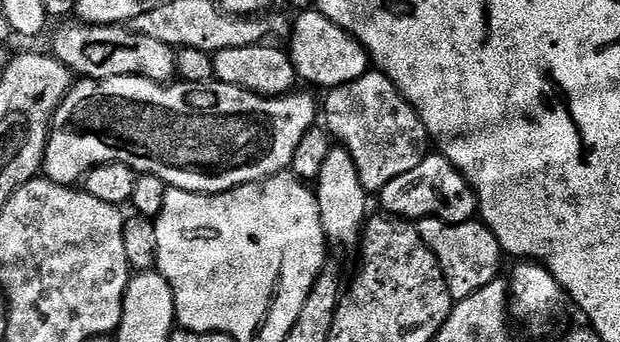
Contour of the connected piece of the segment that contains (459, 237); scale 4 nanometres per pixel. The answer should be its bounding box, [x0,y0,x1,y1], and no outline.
[417,217,504,301]

